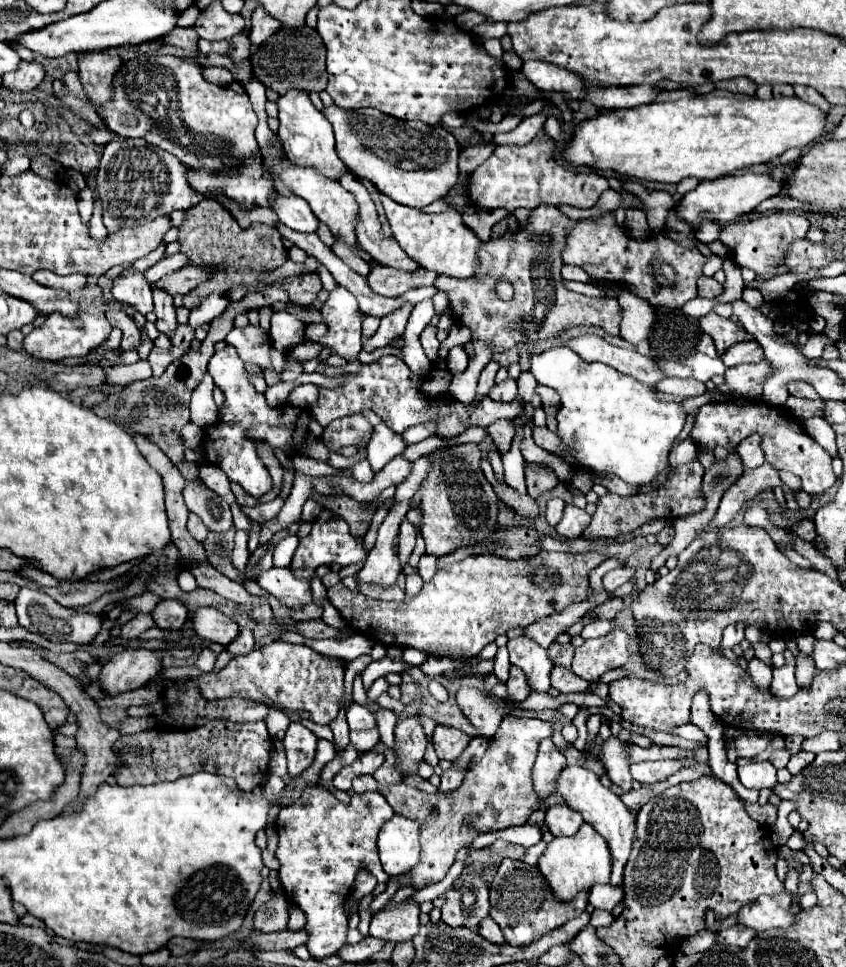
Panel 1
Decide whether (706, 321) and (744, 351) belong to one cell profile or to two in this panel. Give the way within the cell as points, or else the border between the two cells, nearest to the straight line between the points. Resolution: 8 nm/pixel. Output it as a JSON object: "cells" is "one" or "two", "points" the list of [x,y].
{"cells":"two","points":[[721,357],[731,346],[734,346],[739,342],[751,342],[751,340],[755,340]]}

